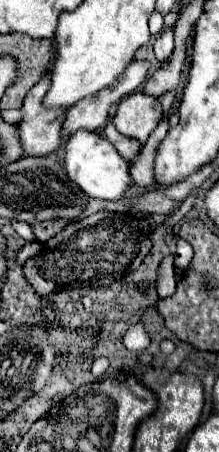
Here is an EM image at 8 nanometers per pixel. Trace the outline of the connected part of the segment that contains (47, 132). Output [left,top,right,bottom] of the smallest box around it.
[16,75,66,157]

